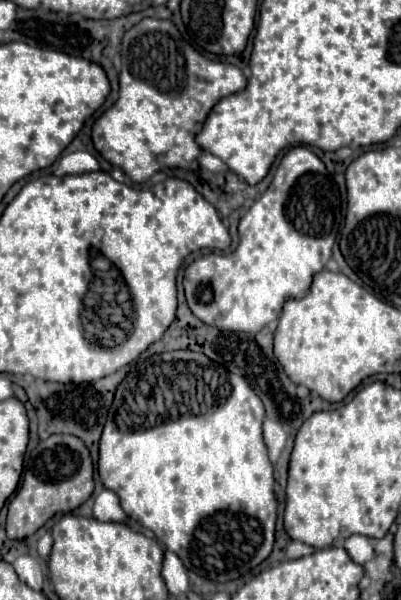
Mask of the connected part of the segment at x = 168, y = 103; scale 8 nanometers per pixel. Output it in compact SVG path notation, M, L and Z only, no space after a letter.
M143 18L123 34L119 100L93 124L95 150L141 184L161 166L197 170L201 148L195 142L209 110L225 96L245 88L241 68L199 54L171 20Z

